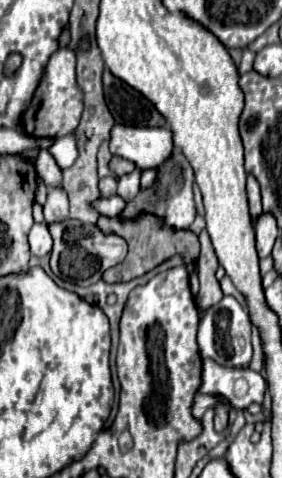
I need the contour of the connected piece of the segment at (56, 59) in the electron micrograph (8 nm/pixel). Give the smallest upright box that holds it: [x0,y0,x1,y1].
[20,48,84,138]

